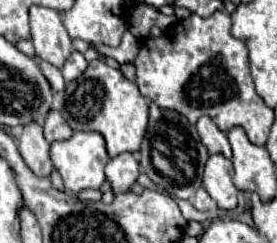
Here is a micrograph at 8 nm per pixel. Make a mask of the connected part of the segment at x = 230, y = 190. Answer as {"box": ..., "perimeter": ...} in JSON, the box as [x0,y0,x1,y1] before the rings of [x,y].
{"box":[204,154,238,210],"perimeter":[[[214,154],[204,168],[204,188],[216,200],[218,208],[234,210],[238,206],[238,188],[232,182],[234,168],[228,158]]]}

